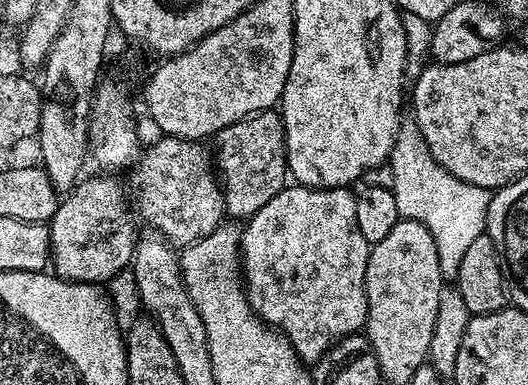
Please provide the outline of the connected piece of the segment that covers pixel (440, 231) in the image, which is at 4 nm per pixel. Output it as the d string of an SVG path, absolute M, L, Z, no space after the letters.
M413 120L403 121L398 129L396 144L388 159L389 170L399 215L424 224L424 228L432 232L443 279L457 279L466 250L476 241L476 236L486 233L491 191L468 184L440 168Z

